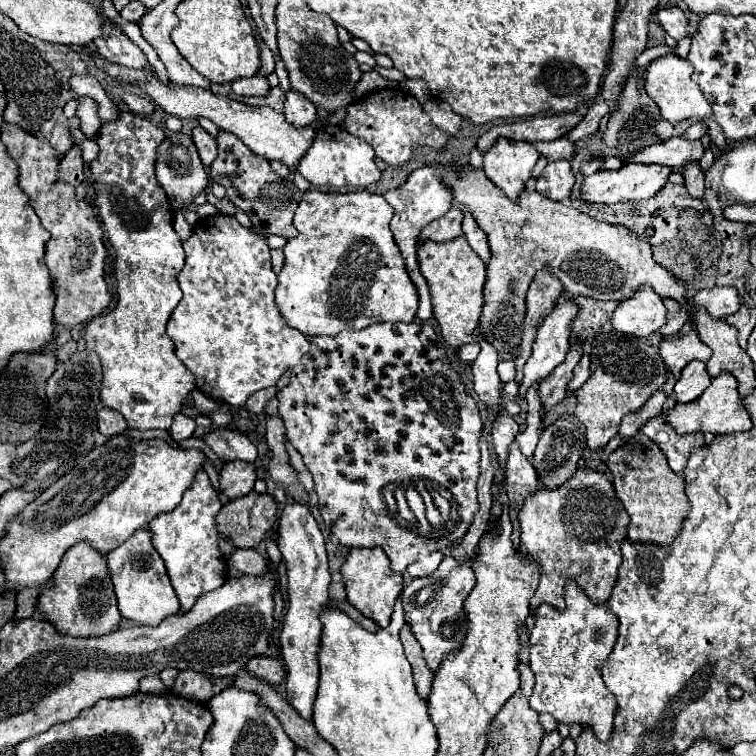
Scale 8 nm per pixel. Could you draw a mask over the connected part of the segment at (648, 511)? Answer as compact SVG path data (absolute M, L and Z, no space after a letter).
M636 433L608 457L606 467L612 471L612 485L630 515L628 539L670 545L680 533L680 525L690 507L684 493L682 475L674 473L668 467L668 461L664 453L660 453L660 447L642 433Z

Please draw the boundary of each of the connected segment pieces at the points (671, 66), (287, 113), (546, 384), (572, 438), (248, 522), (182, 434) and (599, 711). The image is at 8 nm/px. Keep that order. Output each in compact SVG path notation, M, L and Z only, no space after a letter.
M664 55L654 59L646 67L646 77L644 77L644 91L656 101L656 105L662 111L662 117L670 123L682 121L682 119L706 119L712 115L712 109L702 95L698 83L692 79L692 65L686 59L680 59L676 55Z
M290 89L286 93L284 117L294 127L308 127L318 119L318 109L302 93L296 93Z
M572 343L568 357L540 383L540 397L542 397L542 405L544 407L552 407L556 403L560 403L566 397L566 385L572 379L572 371L578 365L580 357L584 355L582 345Z
M558 419L548 425L540 435L540 443L532 457L532 465L538 471L542 487L558 489L564 481L568 481L578 469L580 453L582 443L578 423Z
M250 491L244 497L228 501L216 515L216 529L220 535L224 535L236 549L254 549L266 535L274 533L278 521L278 503L268 493L256 493Z
M178 413L178 415L174 417L172 427L170 427L170 435L172 435L172 439L174 439L176 443L180 443L180 441L192 437L194 429L196 429L196 421L194 421L192 417L184 415L184 413Z
M568 579L566 581L566 609L554 609L548 603L542 603L536 613L536 623L530 631L530 657L528 657L528 667L532 669L536 683L530 695L530 705L536 713L550 713L556 717L556 721L566 723L566 725L590 725L600 741L608 741L612 733L612 719L616 711L616 699L608 691L608 687L602 681L600 667L604 659L610 655L614 649L616 637L618 637L618 621L616 615L610 613L608 603L596 605L592 603L586 593L576 585L576 581Z

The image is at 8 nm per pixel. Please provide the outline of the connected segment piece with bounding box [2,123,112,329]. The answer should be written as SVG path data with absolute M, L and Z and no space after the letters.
M8 123L2 129L2 141L8 147L10 157L14 157L18 163L20 187L30 197L30 203L40 217L42 227L52 233L46 245L44 261L56 283L54 321L72 329L74 325L82 325L102 315L110 305L112 295L108 293L108 285L104 281L104 259L108 251L104 247L100 221L94 213L92 203L88 199L74 197L76 189L58 179L60 157L56 157L56 151L48 141L32 137L18 125Z

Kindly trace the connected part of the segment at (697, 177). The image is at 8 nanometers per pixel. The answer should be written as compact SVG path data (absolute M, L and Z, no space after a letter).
M694 161L692 165L686 165L682 171L682 177L684 177L688 193L694 199L702 199L702 195L704 195L704 171L702 171L700 163Z

